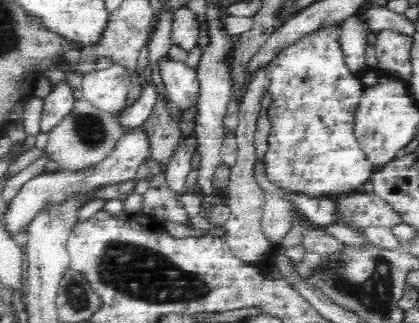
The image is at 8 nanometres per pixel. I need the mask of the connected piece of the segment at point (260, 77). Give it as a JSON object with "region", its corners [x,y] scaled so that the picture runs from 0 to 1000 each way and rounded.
{"region":[[[618,214],[618,226],[604,232],[599,263],[580,288],[575,331],[570,337],[570,387],[563,399],[558,427],[568,449],[566,505],[551,520],[549,560],[544,567],[549,669],[535,690],[537,743],[551,783],[580,808],[585,817],[621,824],[632,817],[632,789],[647,780],[642,743],[632,734],[623,709],[623,672],[630,656],[635,622],[632,598],[623,588],[606,545],[606,511],[611,502],[611,461],[606,458],[606,412],[611,396],[611,368],[621,341],[621,313],[625,294],[637,285],[640,251],[635,226]]]}

